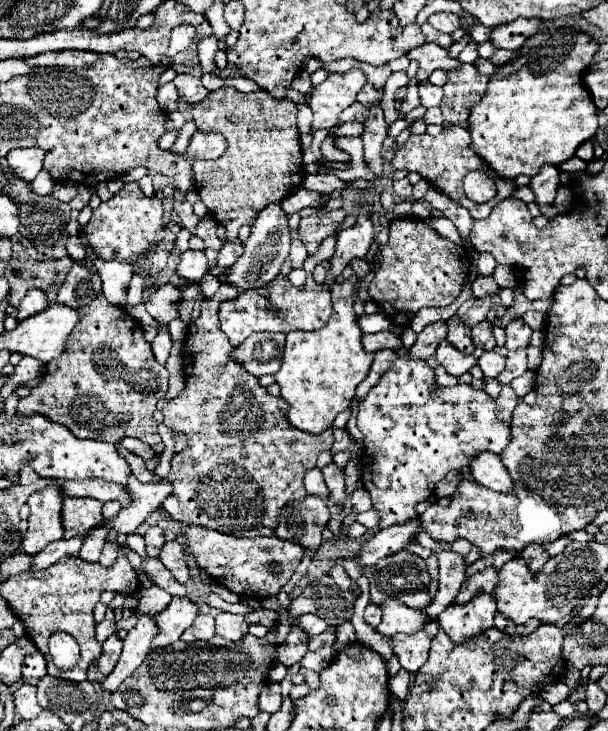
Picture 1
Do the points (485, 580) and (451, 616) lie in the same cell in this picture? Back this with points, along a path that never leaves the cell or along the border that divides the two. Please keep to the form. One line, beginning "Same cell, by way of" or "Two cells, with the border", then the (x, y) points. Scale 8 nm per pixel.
Two cells, with the border (453, 603), (456, 605), (463, 605), (465, 602), (470, 602), (471, 598), (474, 598), (474, 595), (478, 592), (489, 593), (492, 595)

